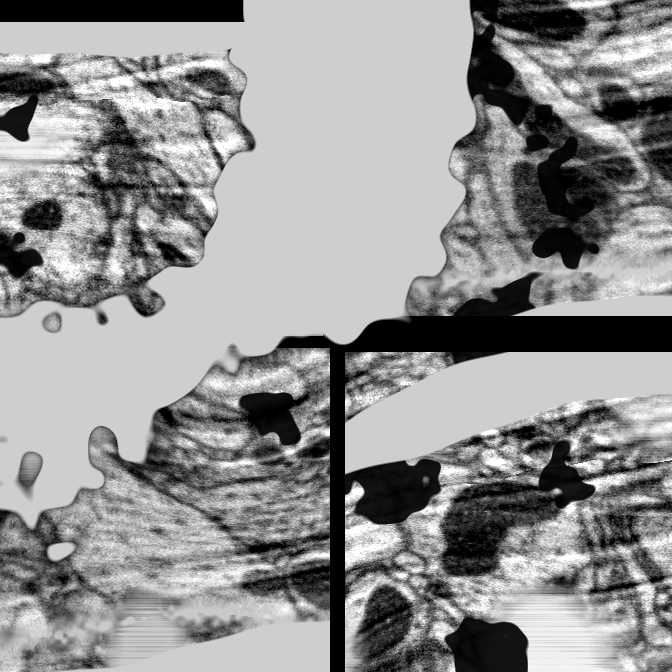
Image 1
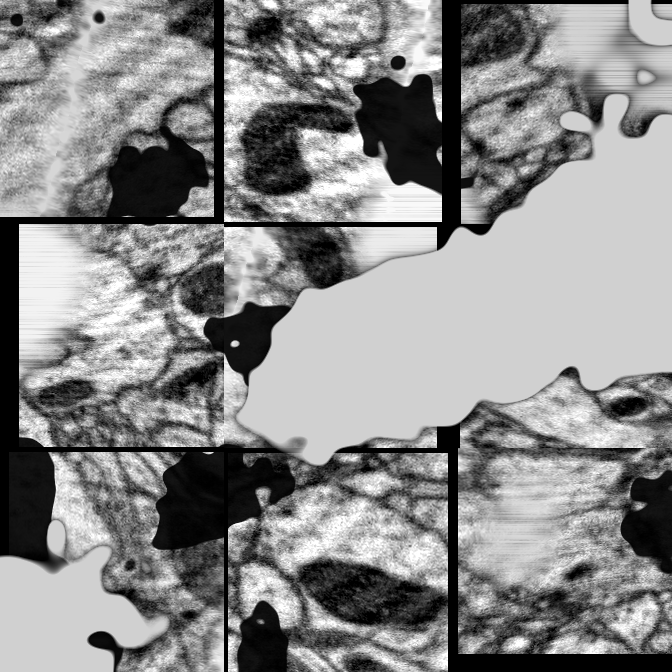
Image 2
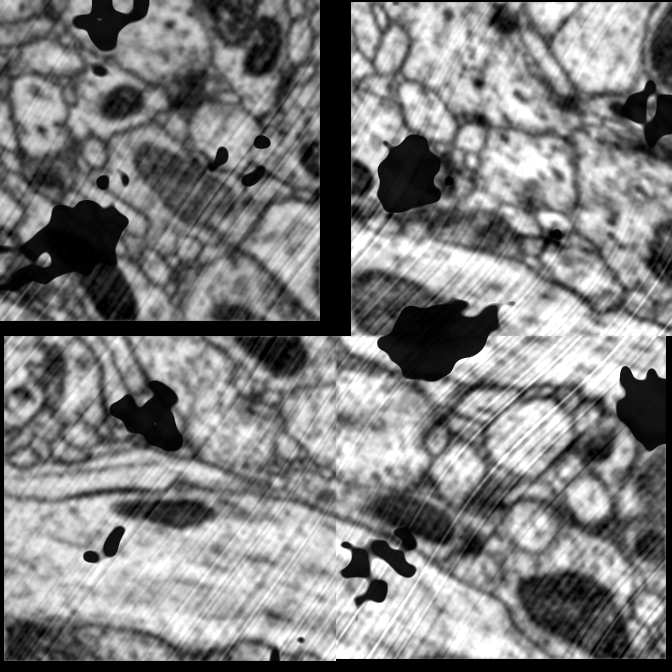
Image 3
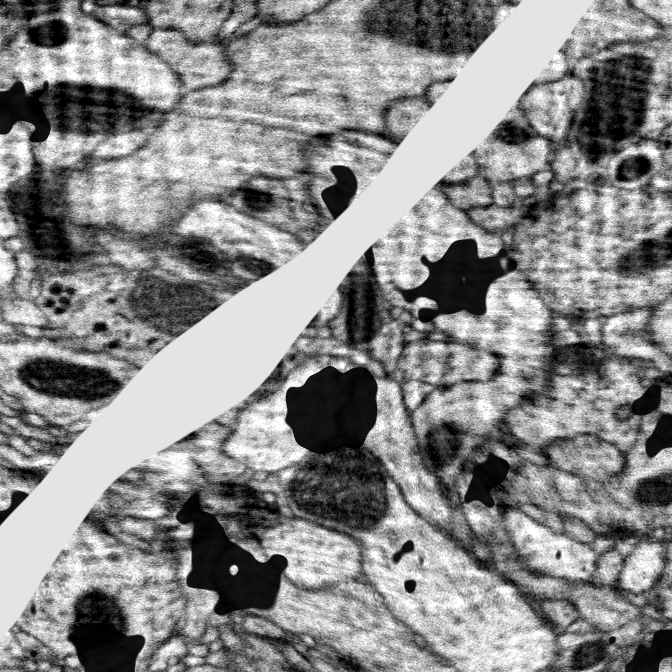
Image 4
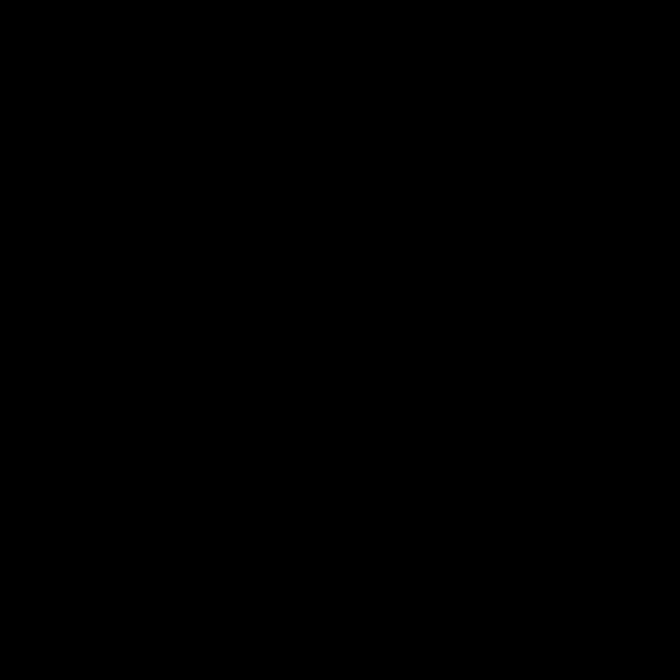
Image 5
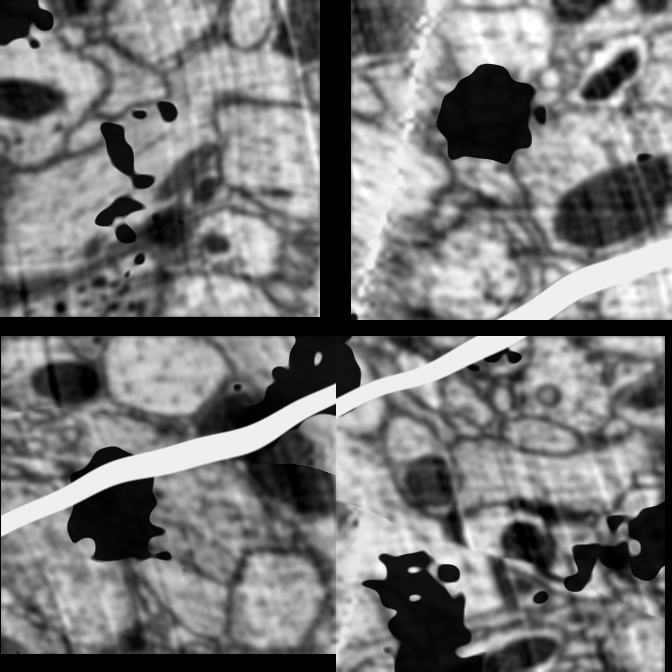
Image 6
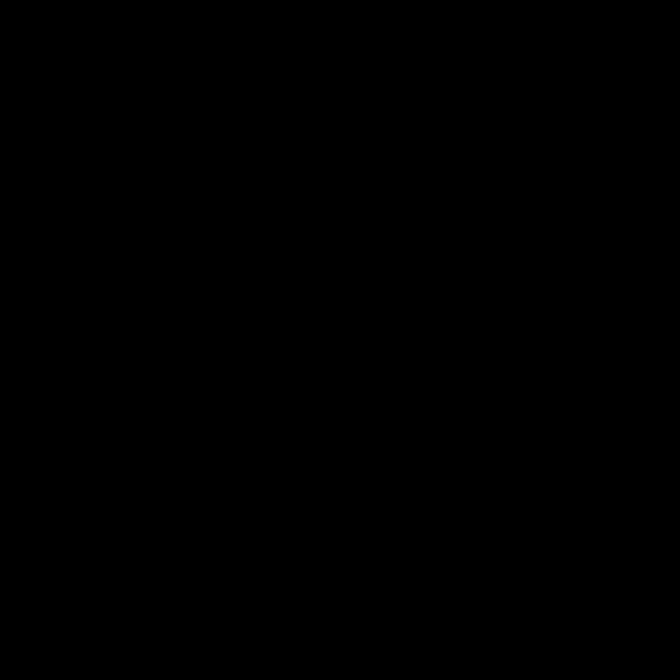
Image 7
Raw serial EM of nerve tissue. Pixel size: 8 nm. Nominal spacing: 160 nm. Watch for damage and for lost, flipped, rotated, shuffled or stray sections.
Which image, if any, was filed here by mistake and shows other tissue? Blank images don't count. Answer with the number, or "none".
3

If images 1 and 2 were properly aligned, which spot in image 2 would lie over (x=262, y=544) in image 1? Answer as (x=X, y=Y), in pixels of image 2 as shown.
(x=154, y=261)

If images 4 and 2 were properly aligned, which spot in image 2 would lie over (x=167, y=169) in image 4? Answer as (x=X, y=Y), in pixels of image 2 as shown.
(x=428, y=664)

